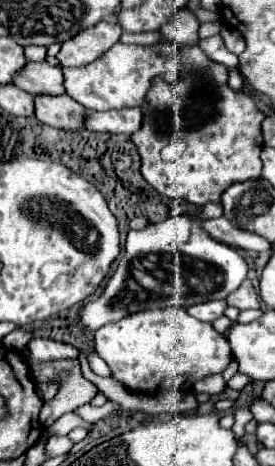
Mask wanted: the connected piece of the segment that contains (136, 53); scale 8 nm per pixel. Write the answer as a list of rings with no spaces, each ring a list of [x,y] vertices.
[[[115,43],[105,55],[97,61],[81,67],[61,67],[65,77],[65,93],[81,103],[89,111],[107,111],[121,107],[143,107],[145,95],[151,87],[151,81],[163,75],[169,83],[179,79],[181,55],[179,49],[171,43],[159,45],[123,45]]]

